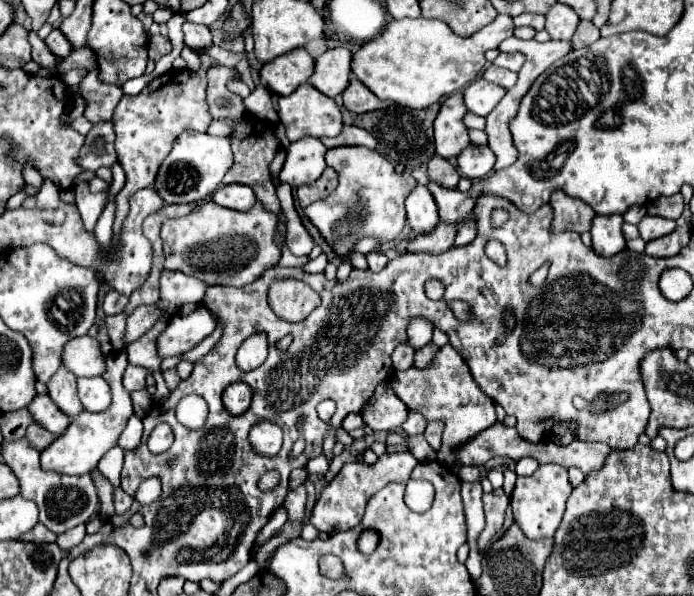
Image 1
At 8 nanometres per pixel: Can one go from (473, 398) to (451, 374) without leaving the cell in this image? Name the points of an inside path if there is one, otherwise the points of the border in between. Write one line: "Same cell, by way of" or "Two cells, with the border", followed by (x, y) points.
Same cell, by way of (466, 381)

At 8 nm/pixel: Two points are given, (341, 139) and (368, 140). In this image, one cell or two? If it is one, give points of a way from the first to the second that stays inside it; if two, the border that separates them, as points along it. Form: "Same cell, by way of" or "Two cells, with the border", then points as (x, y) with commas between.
Same cell, by way of (354, 132)

